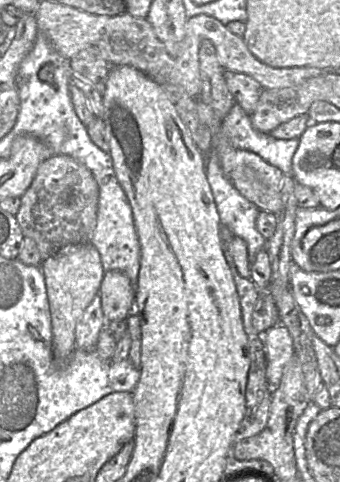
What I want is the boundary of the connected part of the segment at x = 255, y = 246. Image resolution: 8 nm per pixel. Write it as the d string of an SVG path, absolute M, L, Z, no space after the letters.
M213 151L207 154L206 176L221 224L226 226L234 236L242 238L247 243L251 266L256 255L267 245L267 240L256 228L256 219L260 209L236 190L225 176L218 156Z

